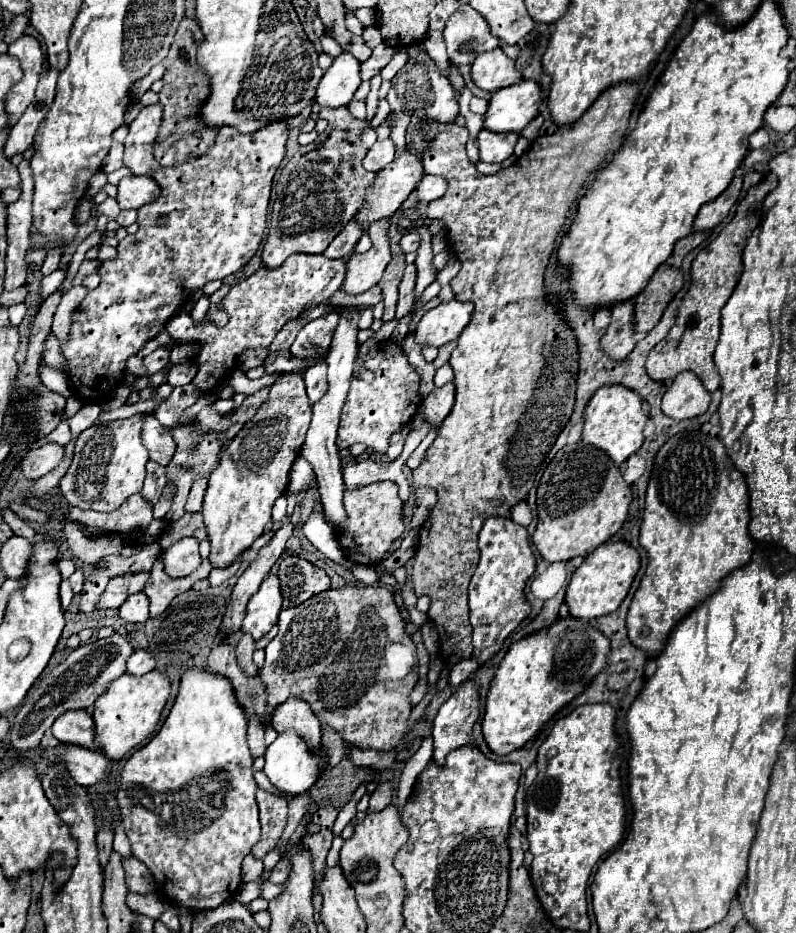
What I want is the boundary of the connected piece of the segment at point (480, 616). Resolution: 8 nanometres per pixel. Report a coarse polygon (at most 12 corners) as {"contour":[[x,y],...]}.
{"contour":[[486,518],[468,588],[472,660],[530,614],[536,570],[524,526]]}

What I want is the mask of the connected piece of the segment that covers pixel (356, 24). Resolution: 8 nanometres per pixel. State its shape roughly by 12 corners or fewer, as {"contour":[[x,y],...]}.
{"contour":[[346,8],[346,28],[360,36],[364,26],[354,10]]}

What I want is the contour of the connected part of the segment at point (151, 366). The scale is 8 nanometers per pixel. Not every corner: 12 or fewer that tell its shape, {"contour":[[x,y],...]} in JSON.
{"contour":[[156,348],[144,358],[146,374],[152,376],[168,364],[170,352]]}

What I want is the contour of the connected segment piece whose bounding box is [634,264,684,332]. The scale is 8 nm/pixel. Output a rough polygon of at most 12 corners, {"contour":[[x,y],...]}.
{"contour":[[662,264],[638,294],[634,332],[650,332],[682,284]]}

